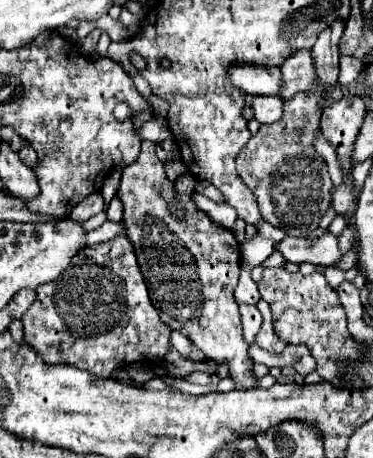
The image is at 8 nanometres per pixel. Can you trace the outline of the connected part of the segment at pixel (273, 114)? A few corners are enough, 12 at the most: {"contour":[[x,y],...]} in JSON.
{"contour":[[256,96],[254,118],[272,124],[282,118],[278,96]]}

